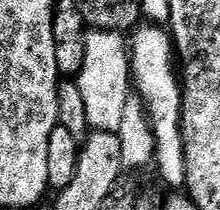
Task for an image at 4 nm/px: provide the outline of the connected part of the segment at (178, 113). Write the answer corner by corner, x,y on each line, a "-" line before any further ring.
147,23
134,30
129,41
129,52
131,55
131,75
134,88
138,96
146,104
146,112
150,118
151,128
155,135
155,156
154,164
159,165
159,173
172,185
172,190
179,191
186,186
187,172
185,171
185,151
183,150
183,90
180,78
177,76
177,69
171,66
173,61
173,42
170,32
166,28
155,23

